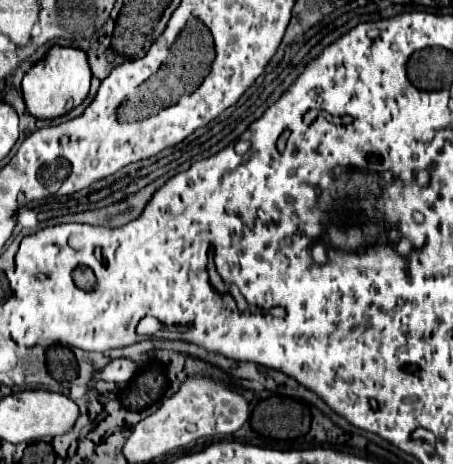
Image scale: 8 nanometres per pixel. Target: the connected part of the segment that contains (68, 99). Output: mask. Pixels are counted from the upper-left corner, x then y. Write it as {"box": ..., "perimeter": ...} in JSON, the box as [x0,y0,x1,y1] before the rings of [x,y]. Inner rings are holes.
{"box":[23,46,91,120],"perimeter":[[[53,46],[47,52],[47,56],[23,76],[23,100],[27,112],[37,120],[59,118],[87,98],[89,82],[91,82],[91,70],[85,52],[79,48]]]}

